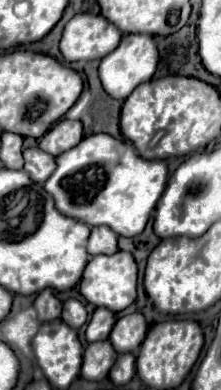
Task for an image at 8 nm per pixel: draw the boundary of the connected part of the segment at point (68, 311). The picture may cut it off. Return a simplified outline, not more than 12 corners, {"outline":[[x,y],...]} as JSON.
{"outline":[[79,300],[63,302],[61,320],[71,328],[87,322],[87,310]]}

